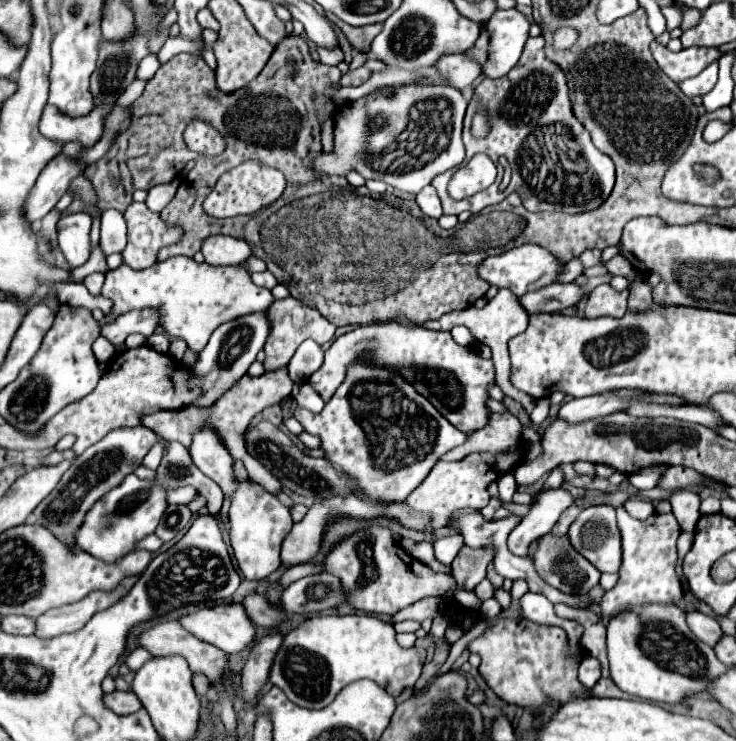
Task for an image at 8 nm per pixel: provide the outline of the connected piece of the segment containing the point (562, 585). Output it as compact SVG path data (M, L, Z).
M566 536L540 538L534 562L540 578L566 594L588 594L600 580L600 572L570 546Z

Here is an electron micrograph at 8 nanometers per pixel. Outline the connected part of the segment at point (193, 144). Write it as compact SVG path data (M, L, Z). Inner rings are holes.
M198 120L192 122L184 130L184 140L186 140L190 150L202 152L202 154L208 154L208 156L220 154L224 150L222 136L212 126L208 126L206 122L198 122Z

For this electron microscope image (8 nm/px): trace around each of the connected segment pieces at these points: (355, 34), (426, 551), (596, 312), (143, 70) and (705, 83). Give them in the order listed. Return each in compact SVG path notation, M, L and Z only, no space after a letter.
M326 14L326 18L328 18L332 24L336 24L336 26L344 32L344 36L346 36L348 42L352 44L352 48L356 48L356 50L360 50L360 52L368 52L372 40L374 40L376 34L382 30L382 24L368 24L368 26L352 28L352 26L348 26L346 22L340 22L334 14Z
M430 540L416 544L416 546L410 550L410 554L412 554L414 558L418 558L420 562L424 562L424 564L436 562L436 556L434 556L434 548L432 548L432 542L430 542Z
M600 284L590 292L588 302L584 306L584 316L586 318L622 316L626 312L626 298L628 290L618 292L610 284Z
M148 54L148 56L144 58L144 62L140 62L138 78L140 78L140 80L150 80L150 78L156 74L158 68L160 68L160 60L156 58L156 54Z
M712 62L704 72L700 72L698 78L692 80L684 80L678 84L678 88L684 90L686 96L704 96L706 92L710 92L714 88L718 80L718 62Z

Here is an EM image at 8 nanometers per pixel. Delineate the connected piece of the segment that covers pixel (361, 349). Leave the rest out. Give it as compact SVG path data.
M388 322L358 326L356 330L336 338L326 350L324 364L310 376L312 386L320 392L324 402L336 392L336 386L340 386L340 382L344 380L348 362L354 362L360 356L368 356L380 366L392 366L392 370L400 370L400 374L408 378L408 382L412 382L416 390L424 394L434 404L434 408L458 430L470 434L488 424L488 390L496 384L492 360L482 358L474 346L456 344L450 332L434 332L424 328L412 330Z

